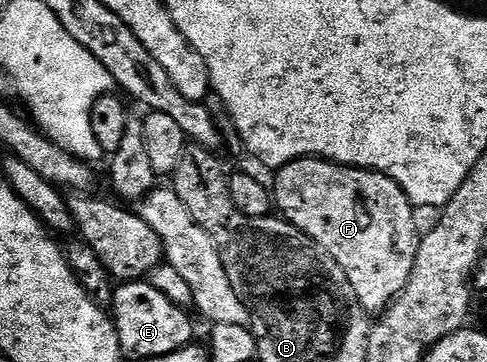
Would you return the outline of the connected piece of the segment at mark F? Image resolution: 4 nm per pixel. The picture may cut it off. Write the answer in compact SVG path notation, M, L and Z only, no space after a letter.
M300 157L296 161L286 163L281 169L275 170L274 177L276 177L274 205L279 216L283 217L285 221L289 221L294 227L298 227L310 239L314 239L314 243L321 245L335 259L338 267L342 267L342 271L346 271L346 279L350 279L350 287L354 287L354 295L361 307L364 308L365 313L369 315L383 313L406 287L406 283L410 279L410 271L414 267L414 259L418 255L422 236L421 230L416 230L416 217L412 214L415 213L414 206L408 202L408 197L402 191L402 187L398 183L394 183L394 179L381 173L375 173L373 169L356 169L352 165L336 165L332 161L325 161L323 157Z

